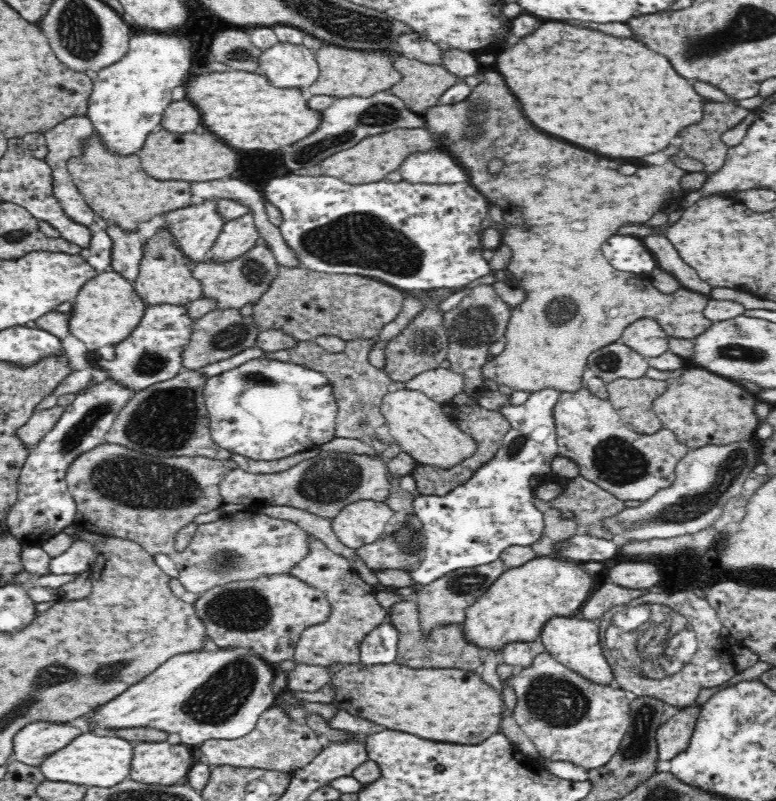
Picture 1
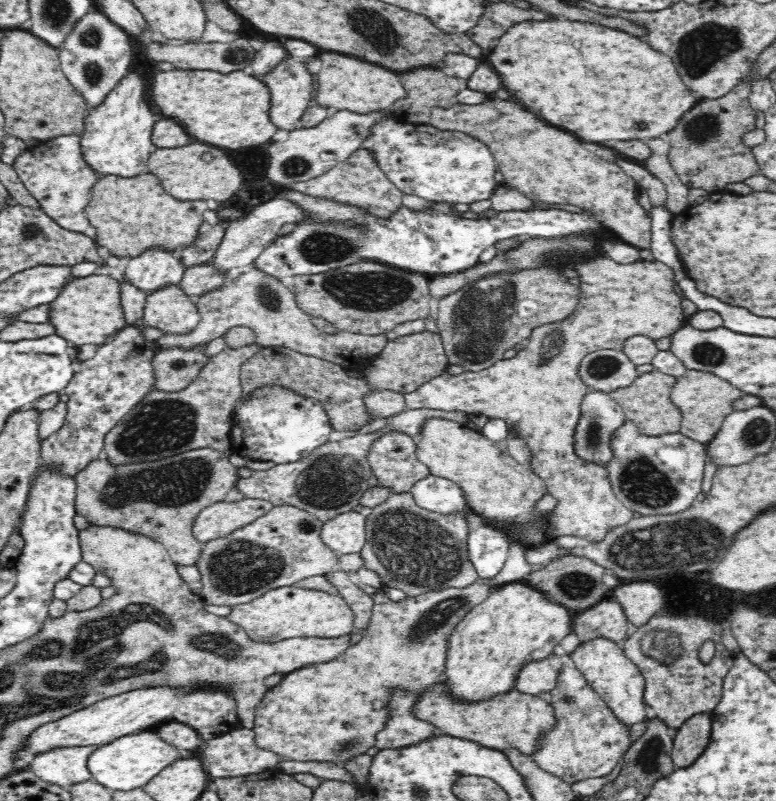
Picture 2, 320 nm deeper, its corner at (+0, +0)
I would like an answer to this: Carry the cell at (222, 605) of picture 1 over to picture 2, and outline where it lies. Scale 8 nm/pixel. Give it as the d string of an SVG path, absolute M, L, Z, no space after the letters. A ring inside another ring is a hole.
M290 585L268 590L252 602L233 606L229 619L241 626L252 640L275 643L296 637L338 638L350 635L354 628L355 614L340 594Z

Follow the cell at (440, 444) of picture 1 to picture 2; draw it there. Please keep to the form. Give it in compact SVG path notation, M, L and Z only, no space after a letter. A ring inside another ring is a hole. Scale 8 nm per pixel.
M428 420L421 436L417 440L416 456L429 468L429 474L442 477L455 482L466 495L468 504L475 514L485 519L489 530L502 532L512 539L520 541L524 548L534 548L538 545L554 542L556 538L549 532L550 512L536 511L536 504L544 496L549 494L545 480L540 478L526 464L520 464L510 453L503 442L497 443L482 434L482 429L475 426L471 421L466 423L452 422L448 420Z

